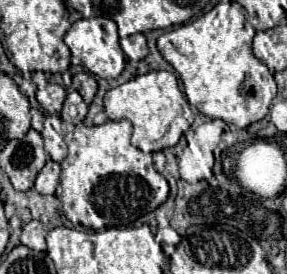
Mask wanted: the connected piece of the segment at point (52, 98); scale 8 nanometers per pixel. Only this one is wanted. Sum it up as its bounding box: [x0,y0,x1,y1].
[36,83,66,115]

